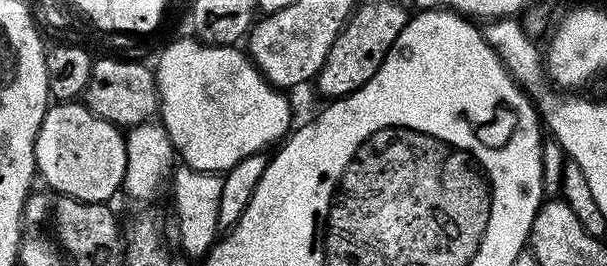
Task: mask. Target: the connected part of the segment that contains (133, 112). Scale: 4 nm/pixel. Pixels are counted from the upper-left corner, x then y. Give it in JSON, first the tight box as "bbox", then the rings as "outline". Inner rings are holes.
{"bbox":[84,58,159,128],"outline":[[[118,58],[97,59],[90,73],[90,83],[86,86],[84,104],[95,116],[119,128],[131,128],[151,121],[159,109],[155,71],[138,62],[121,62]]]}

